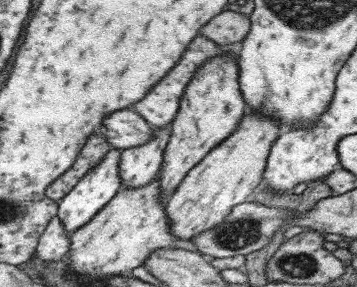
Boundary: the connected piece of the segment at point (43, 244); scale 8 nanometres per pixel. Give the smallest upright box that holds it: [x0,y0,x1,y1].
[35,215,68,265]

